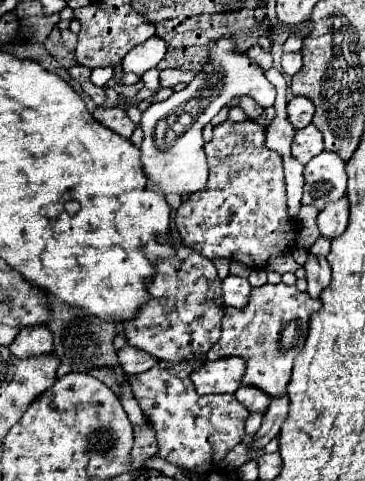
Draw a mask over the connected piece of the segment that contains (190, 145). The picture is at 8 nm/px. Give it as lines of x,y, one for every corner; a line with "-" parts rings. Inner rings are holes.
229,37
219,39
209,55
209,63
199,71
199,75
183,89
175,91
169,99
151,103
141,115
141,129
145,133
141,143
141,163
149,179
151,189
169,193
193,193
201,191
207,183
207,163
203,153
201,129
233,99
249,95
261,107
271,107
275,101
275,87
265,79
263,71
247,59
243,53
235,51
235,43

